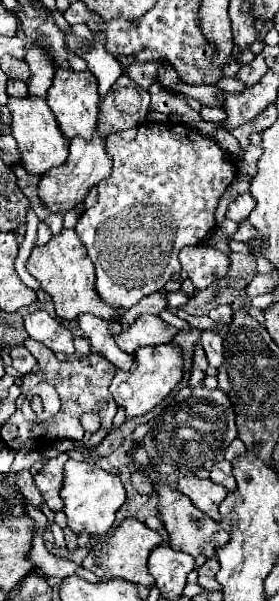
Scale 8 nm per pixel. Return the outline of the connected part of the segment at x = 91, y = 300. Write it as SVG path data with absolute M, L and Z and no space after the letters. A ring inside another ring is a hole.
M63 229L59 235L53 235L47 245L33 247L27 259L27 271L41 283L41 289L51 295L55 303L55 313L61 319L69 321L77 319L77 315L81 313L91 313L109 321L123 313L123 309L103 305L103 301L95 293L95 267L87 255L83 241L73 229Z

